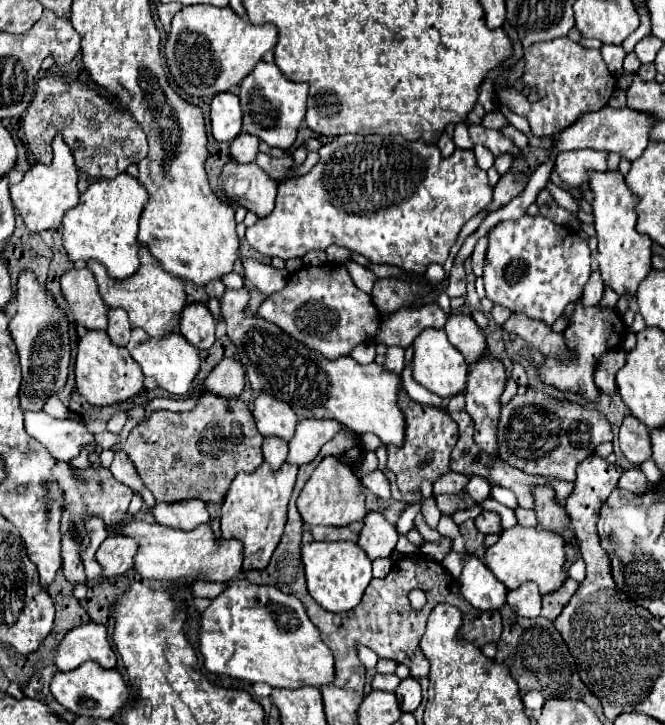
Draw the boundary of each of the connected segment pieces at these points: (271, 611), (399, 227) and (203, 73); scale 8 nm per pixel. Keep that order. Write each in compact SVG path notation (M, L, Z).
M248 579L228 581L222 593L210 599L210 605L200 613L198 645L204 657L204 667L216 675L230 675L250 683L268 683L270 687L298 689L304 685L322 687L334 679L332 651L320 639L320 631L308 619L306 609L294 595L286 595L276 587L254 585Z
M350 133L328 141L310 173L280 181L274 211L258 219L254 227L246 228L245 238L258 253L270 258L304 257L312 249L324 251L336 243L364 255L372 263L396 265L424 275L428 263L444 263L448 259L464 223L490 203L492 187L472 151L456 149L450 157L442 157L434 143L406 141L400 135Z
M190 5L182 7L172 19L172 29L166 41L166 61L174 81L188 95L212 97L238 85L262 59L262 55L274 49L276 37L278 31L272 23L252 25L250 21L238 17L230 7L222 9L212 5Z

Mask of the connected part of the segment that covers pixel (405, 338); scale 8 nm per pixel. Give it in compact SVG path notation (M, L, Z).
M438 303L412 307L412 309L402 307L380 323L378 333L376 333L376 341L384 343L388 347L400 345L406 349L412 345L414 337L422 329L428 329L428 327L442 329L446 319L448 319L448 315L444 313L444 309Z

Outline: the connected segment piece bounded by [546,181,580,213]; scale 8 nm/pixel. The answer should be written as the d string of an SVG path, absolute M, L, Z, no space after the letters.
M548 181L546 188L554 197L555 201L566 210L569 210L572 213L578 212L580 209L575 202L575 200L570 196L570 194L561 188L555 186L551 181Z

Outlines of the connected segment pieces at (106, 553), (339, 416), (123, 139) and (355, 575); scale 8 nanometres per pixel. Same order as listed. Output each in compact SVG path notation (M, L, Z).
M112 533L108 535L96 551L96 559L104 569L104 577L116 577L134 567L134 555L138 543L132 537Z
M226 289L220 303L228 337L240 351L240 361L254 391L264 391L280 401L286 401L300 419L336 419L360 435L378 435L384 445L404 445L406 419L398 405L398 395L402 389L402 379L398 373L376 363L360 365L352 357L328 361L320 353L310 351L306 345L280 331L276 325L256 315L248 315L246 289Z
M46 75L36 83L36 93L26 109L22 121L28 149L38 163L50 163L50 143L56 135L62 135L70 147L76 167L90 177L116 177L126 171L128 165L140 163L148 153L148 139L136 119L118 107L110 97L100 95L90 85L78 83L68 77Z
M312 541L302 545L302 563L306 569L308 593L316 599L318 605L332 613L344 613L354 609L364 589L372 579L370 559L364 555L364 549L354 541Z

